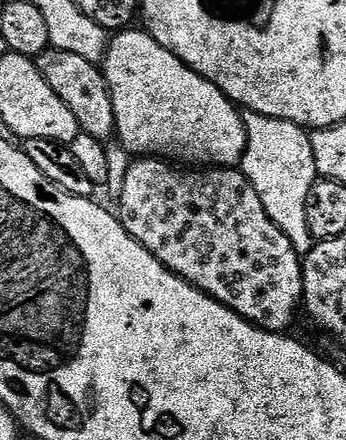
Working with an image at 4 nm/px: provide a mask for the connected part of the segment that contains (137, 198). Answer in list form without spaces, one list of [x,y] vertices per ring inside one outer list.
[[[142,156],[131,161],[128,176],[124,176],[124,188],[117,194],[116,202],[118,202],[118,210],[116,209],[118,221],[149,254],[156,256],[156,260],[160,260],[160,264],[164,264],[164,268],[168,268],[176,276],[183,278],[189,286],[195,286],[209,298],[215,298],[220,304],[224,304],[232,312],[236,312],[244,320],[252,323],[253,326],[260,327],[261,330],[281,334],[291,329],[289,326],[293,324],[294,317],[297,316],[298,310],[300,314],[304,306],[302,300],[302,289],[304,288],[304,280],[302,279],[303,259],[296,252],[292,240],[288,240],[288,236],[284,236],[282,229],[270,219],[268,212],[264,212],[264,204],[260,200],[260,195],[257,194],[256,188],[252,188],[252,184],[241,169],[183,168],[181,165],[171,164],[160,158]]]

